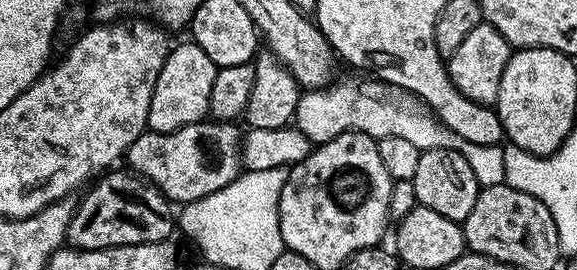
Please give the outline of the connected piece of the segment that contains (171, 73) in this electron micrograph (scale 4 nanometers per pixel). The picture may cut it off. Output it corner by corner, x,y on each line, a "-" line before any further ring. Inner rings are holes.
192,40
183,46
175,45
164,60
164,68
156,76
156,88
152,92
152,104
148,108
147,127
156,132
172,132
193,122
201,122
210,113
212,80
216,80
219,67

